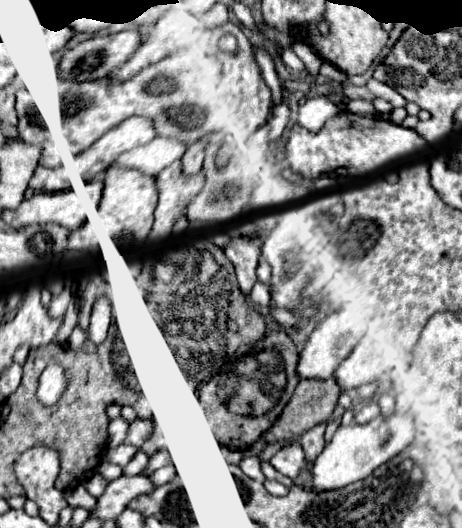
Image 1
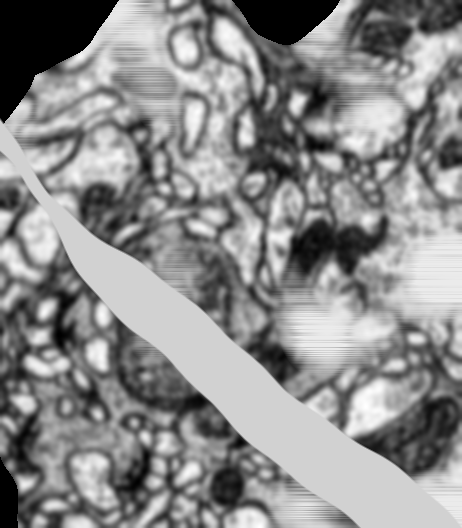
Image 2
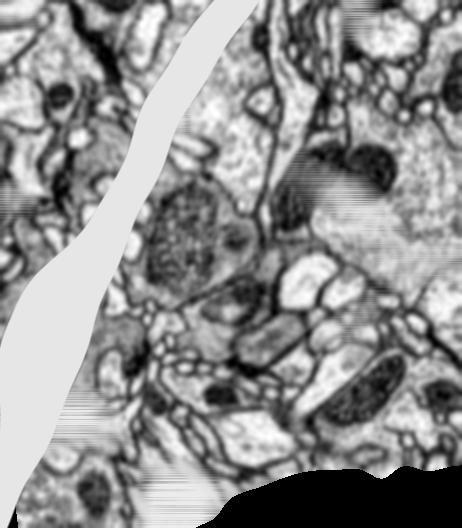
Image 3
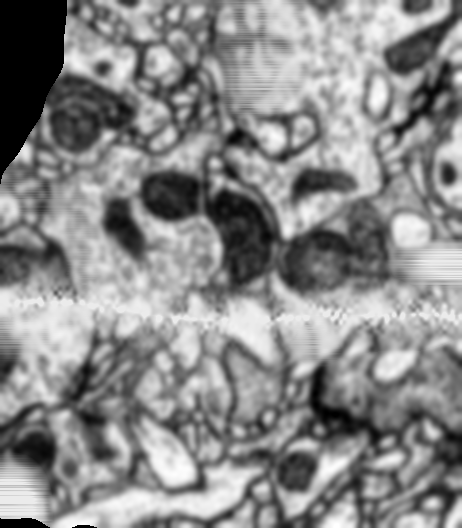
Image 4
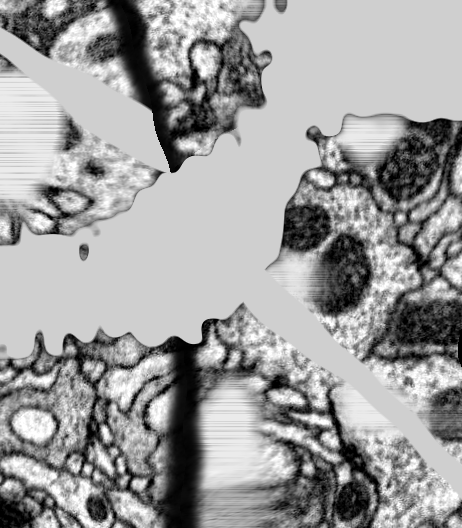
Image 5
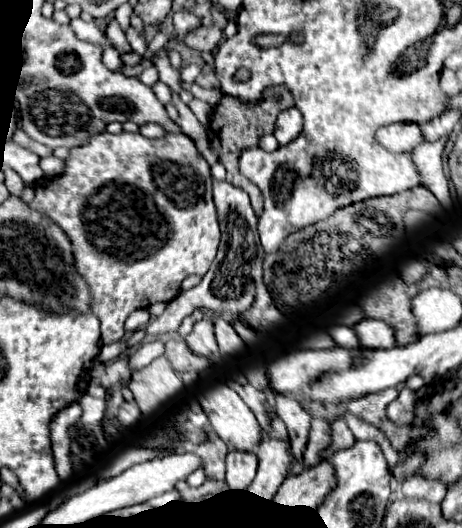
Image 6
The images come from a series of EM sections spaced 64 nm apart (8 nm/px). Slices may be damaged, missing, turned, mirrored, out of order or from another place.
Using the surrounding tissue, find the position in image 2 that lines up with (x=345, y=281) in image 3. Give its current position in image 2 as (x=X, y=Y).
(x=365, y=321)

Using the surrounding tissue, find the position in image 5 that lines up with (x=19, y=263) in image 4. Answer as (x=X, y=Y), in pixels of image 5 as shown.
(x=445, y=323)

